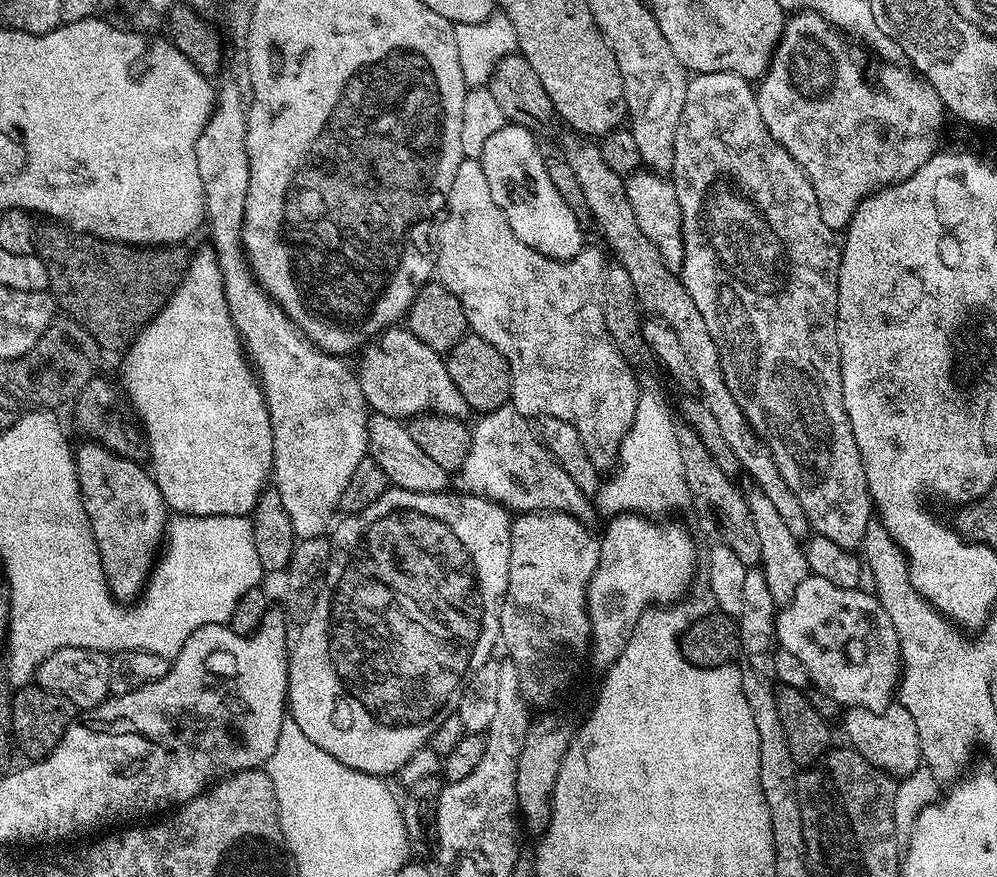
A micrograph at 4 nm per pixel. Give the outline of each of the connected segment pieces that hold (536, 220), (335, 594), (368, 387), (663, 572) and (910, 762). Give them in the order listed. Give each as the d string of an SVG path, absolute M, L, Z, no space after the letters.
M505 122L502 130L486 141L478 159L490 186L490 198L494 198L516 237L538 250L538 254L552 260L569 260L585 247L586 232L580 227L578 218L574 218L574 210L562 202L562 194L554 190L554 182L550 182L550 176L546 174L545 153L540 153L532 136L535 136L533 129Z
M389 487L375 500L370 502L370 506L366 506L366 510L354 512L343 517L344 521L340 525L335 525L334 531L331 533L330 541L332 546L332 557L329 562L329 570L325 578L325 586L321 593L318 594L317 602L313 609L310 610L307 618L299 625L300 633L295 633L294 643L290 648L288 658L288 703L287 711L290 713L290 719L298 722L298 726L302 729L302 734L306 734L306 738L310 738L310 742L314 742L314 746L322 746L322 750L326 750L326 754L330 754L334 758L338 758L338 762L342 762L346 766L350 766L353 773L363 774L368 778L388 778L388 775L399 773L400 767L408 761L411 756L418 751L419 748L425 747L431 741L434 730L438 730L438 726L442 726L442 722L446 722L446 718L454 715L458 702L460 701L460 690L465 680L478 670L478 666L482 666L490 659L493 659L494 652L492 647L497 647L500 639L500 611L502 610L502 602L506 594L506 586L508 585L508 575L510 574L510 530L512 529L513 517L508 509L503 508L500 504L486 496L473 496L465 494L463 491L452 492L453 490L445 490L442 492L411 492L405 488Z
M407 327L385 328L379 336L369 340L360 349L358 359L360 359L360 365L355 365L354 371L356 377L360 379L364 402L373 413L397 418L423 416L430 412L436 412L440 416L459 416L461 418L469 415L470 409L466 398L462 398L458 386L454 386L454 378L450 378L450 370L445 357L441 353L430 350L430 346L426 346L426 342L419 340L413 332L408 331Z
M621 514L611 517L607 523L604 536L599 537L598 566L588 583L588 617L592 623L590 660L601 666L613 664L622 650L626 650L626 642L646 609L683 601L683 593L691 586L696 572L696 544L686 529L676 524L656 524L660 522L643 514Z
M899 702L888 705L886 710L875 712L865 708L850 708L843 713L844 736L847 743L866 762L878 766L893 778L908 778L916 767L921 767L920 743L918 730L914 727L914 718L910 718L910 710L903 708Z

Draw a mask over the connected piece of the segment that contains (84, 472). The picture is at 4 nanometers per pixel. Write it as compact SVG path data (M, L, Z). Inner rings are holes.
M84 442L75 449L75 463L78 468L81 500L85 506L86 518L92 527L94 540L101 555L102 566L108 579L109 589L120 602L132 602L143 593L149 575L158 559L162 541L170 519L170 509L164 503L152 473L143 464L123 460L109 448L95 442Z

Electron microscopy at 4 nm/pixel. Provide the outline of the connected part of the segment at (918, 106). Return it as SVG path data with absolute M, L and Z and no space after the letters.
M797 10L791 13L785 19L780 40L772 52L771 60L768 61L768 70L760 77L758 87L755 89L758 110L762 114L762 122L766 122L766 130L770 130L770 134L786 149L790 158L794 158L794 162L798 162L798 166L802 166L802 170L810 178L810 186L814 186L814 198L818 198L818 210L822 210L822 222L826 222L826 226L830 226L833 230L847 229L848 223L852 221L854 210L864 199L885 186L898 184L901 180L910 178L910 174L914 174L914 170L918 170L918 166L922 166L931 156L935 156L937 152L941 151L940 135L944 132L944 116L946 117L945 106L935 90L928 85L928 81L907 67L881 67L880 88L868 84L867 78L864 77L864 68L860 65L855 50L843 38L845 39L837 29L832 27L830 21L822 18L816 12Z

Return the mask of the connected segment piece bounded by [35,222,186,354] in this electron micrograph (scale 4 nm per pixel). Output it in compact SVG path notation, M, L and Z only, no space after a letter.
M59 222L41 223L36 230L35 255L46 266L48 288L57 305L64 308L71 319L76 320L98 341L105 353L123 353L136 339L141 328L145 328L162 310L162 306L172 296L172 291L180 283L186 267L186 256L176 252L172 246L137 246L119 244L113 240L103 240L88 236L85 232L73 232Z

